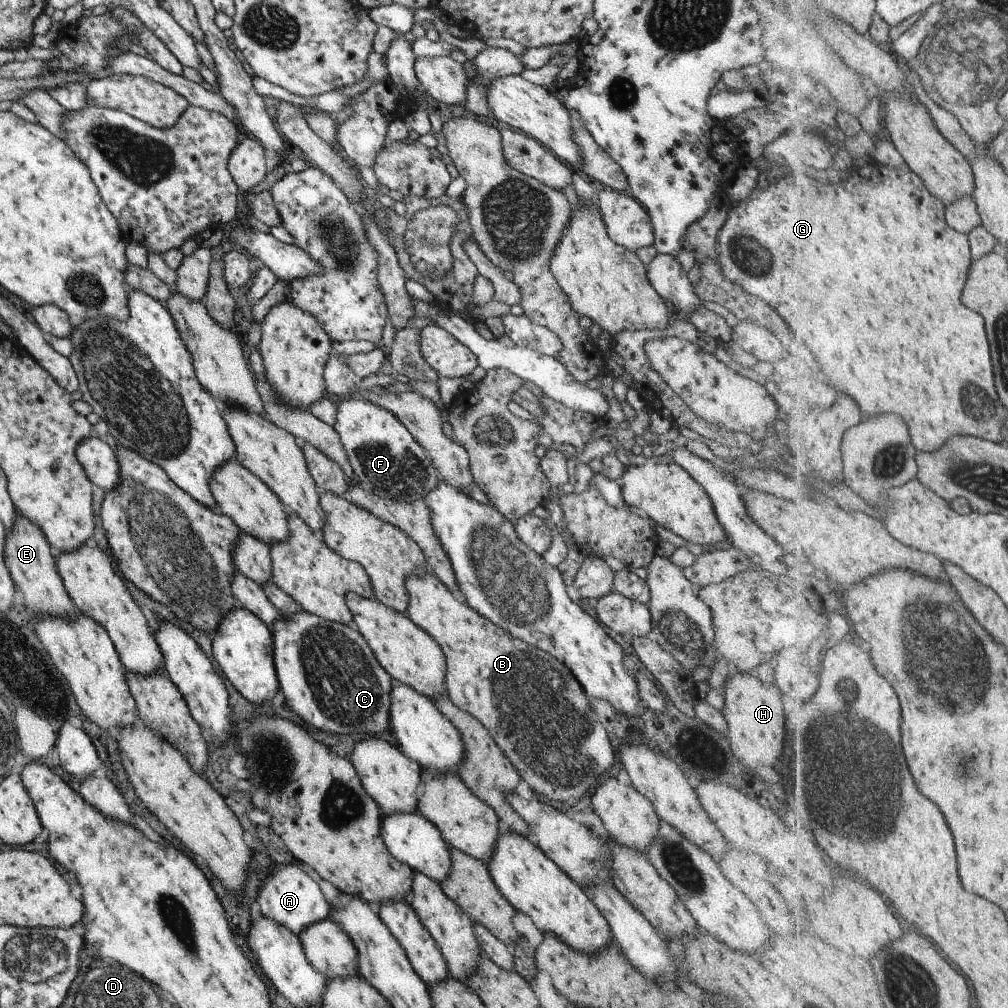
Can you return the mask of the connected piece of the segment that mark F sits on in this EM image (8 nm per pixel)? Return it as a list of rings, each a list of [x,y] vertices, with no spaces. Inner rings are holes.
[[[352,395],[349,400],[337,402],[332,427],[345,449],[357,482],[366,494],[410,503],[424,499],[429,489],[439,481],[438,472],[404,424],[383,407]]]

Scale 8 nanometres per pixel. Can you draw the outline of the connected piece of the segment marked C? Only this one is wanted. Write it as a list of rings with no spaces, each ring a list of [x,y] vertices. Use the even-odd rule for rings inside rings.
[[[297,608],[296,612],[293,612],[290,616],[285,616],[284,618],[279,616],[277,619],[274,619],[272,621],[270,631],[270,636],[272,637],[272,660],[278,681],[279,692],[285,696],[287,706],[289,706],[291,711],[294,713],[297,712],[297,716],[299,716],[303,722],[307,723],[310,727],[314,727],[325,733],[329,730],[328,733],[337,735],[338,738],[341,734],[345,734],[345,732],[350,731],[363,731],[367,734],[375,734],[375,732],[389,729],[389,691],[391,690],[391,680],[393,679],[385,672],[385,670],[383,670],[383,667],[377,662],[377,659],[371,652],[371,649],[367,646],[365,639],[357,632],[357,629],[352,627],[351,624],[346,625],[322,620],[320,617],[308,614],[302,609]]]

